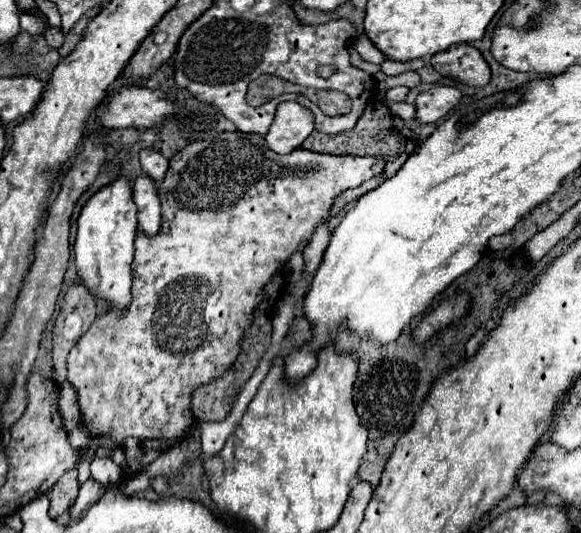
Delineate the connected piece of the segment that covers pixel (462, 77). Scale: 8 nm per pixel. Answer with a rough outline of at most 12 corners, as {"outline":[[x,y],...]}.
{"outline":[[468,43],[430,59],[442,75],[470,87],[490,79],[490,67]]}

